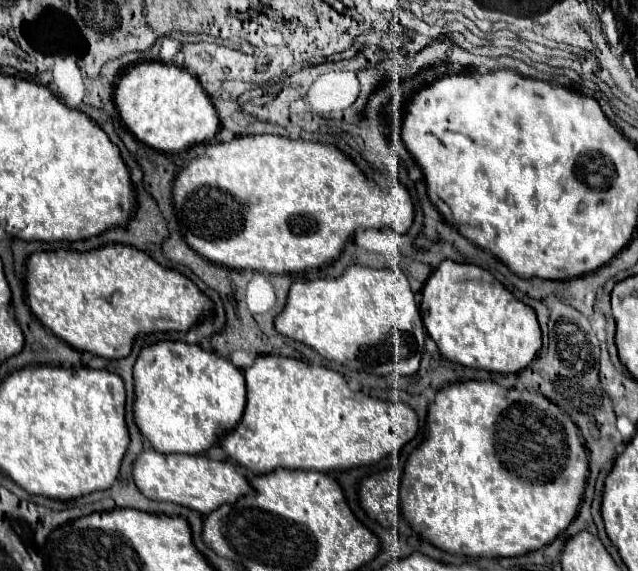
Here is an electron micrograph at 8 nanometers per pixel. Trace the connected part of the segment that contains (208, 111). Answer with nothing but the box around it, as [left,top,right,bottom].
[115,61,219,153]

